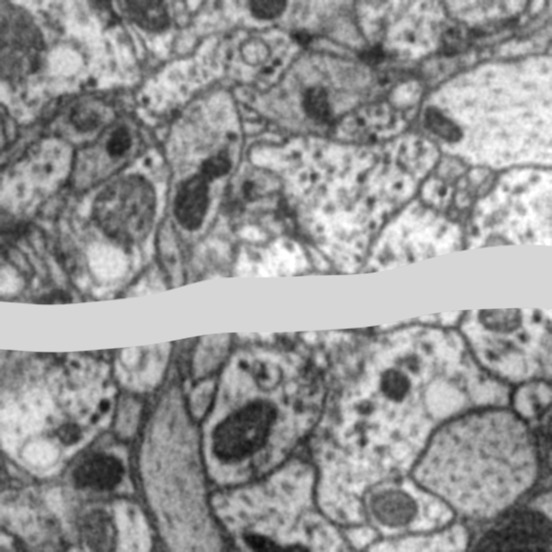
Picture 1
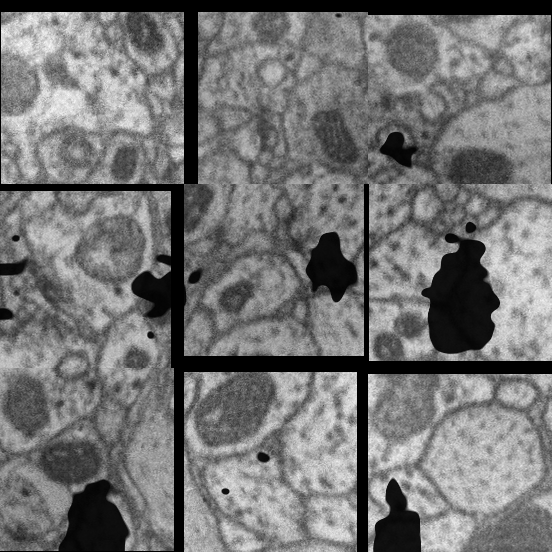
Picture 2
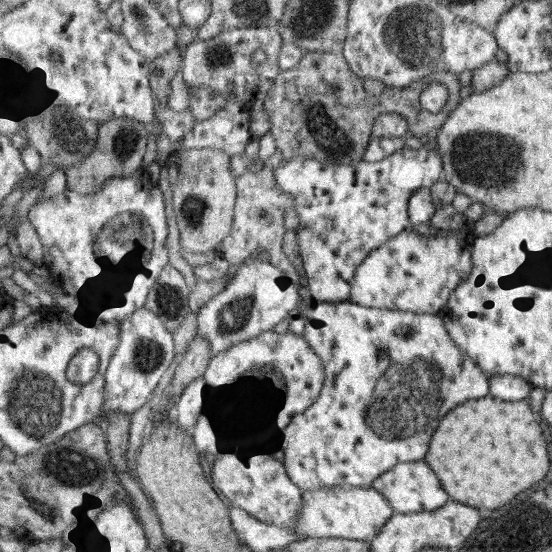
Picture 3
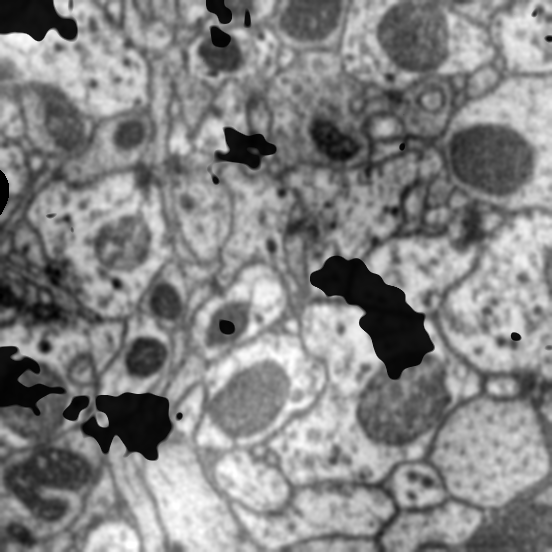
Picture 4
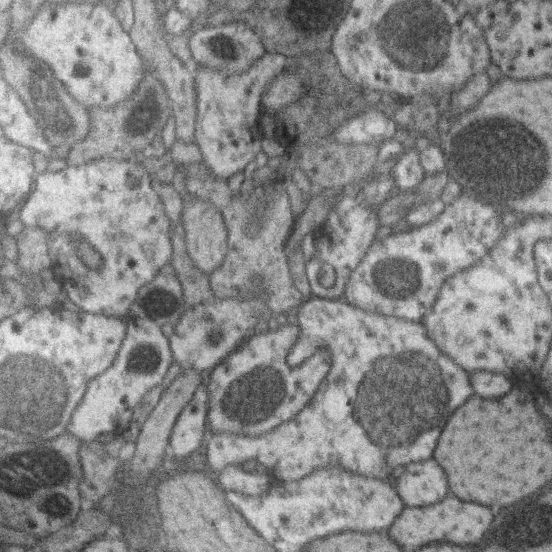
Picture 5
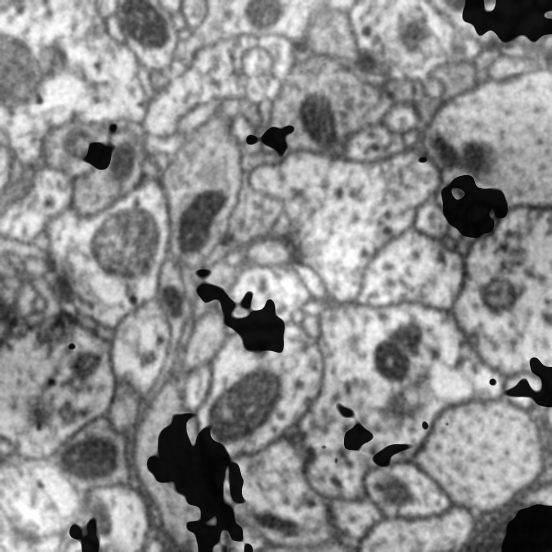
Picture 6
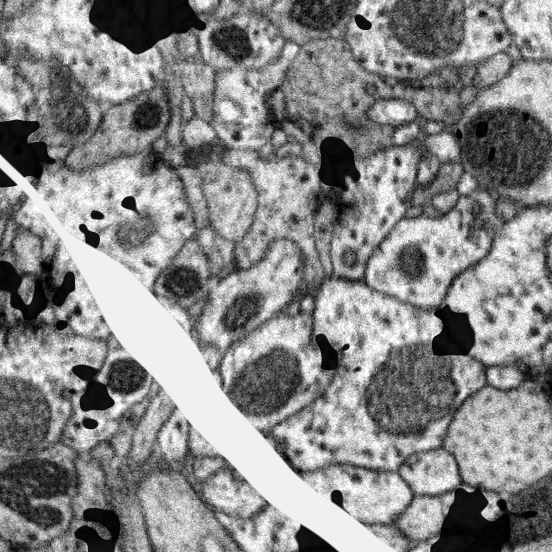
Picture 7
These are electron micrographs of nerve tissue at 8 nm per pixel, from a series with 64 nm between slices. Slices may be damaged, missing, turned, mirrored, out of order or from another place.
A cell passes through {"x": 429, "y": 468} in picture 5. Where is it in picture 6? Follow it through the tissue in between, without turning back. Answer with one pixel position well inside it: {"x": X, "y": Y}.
{"x": 403, "y": 490}

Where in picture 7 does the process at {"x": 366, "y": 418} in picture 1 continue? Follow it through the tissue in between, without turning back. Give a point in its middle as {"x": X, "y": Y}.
{"x": 339, "y": 429}

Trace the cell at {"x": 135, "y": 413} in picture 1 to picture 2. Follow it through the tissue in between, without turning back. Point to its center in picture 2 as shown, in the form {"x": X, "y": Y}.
{"x": 112, "y": 418}

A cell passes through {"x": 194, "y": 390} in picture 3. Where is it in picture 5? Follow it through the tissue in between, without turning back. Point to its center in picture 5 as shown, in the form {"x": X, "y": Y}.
{"x": 191, "y": 429}

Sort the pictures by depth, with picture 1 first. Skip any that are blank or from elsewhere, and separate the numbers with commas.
1, 6, 2, 3, 4, 7, 5

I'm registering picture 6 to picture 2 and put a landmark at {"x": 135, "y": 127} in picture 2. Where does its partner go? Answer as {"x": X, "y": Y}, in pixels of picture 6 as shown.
{"x": 134, "y": 116}

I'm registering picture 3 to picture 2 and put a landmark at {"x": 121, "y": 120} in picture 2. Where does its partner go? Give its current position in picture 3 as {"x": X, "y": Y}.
{"x": 120, "y": 109}

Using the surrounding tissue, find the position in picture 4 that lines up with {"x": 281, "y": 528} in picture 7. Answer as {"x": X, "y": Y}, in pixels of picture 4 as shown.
{"x": 294, "y": 515}

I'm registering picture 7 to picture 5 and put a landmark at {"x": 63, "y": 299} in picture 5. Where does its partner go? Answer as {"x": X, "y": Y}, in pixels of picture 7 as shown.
{"x": 47, "y": 315}

